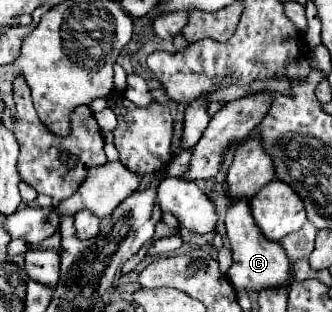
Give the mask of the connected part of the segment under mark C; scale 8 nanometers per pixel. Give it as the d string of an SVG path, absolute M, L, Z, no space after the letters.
M235 200L229 206L225 216L225 228L233 252L233 264L227 272L227 278L231 280L233 288L263 290L289 286L289 258L285 250L279 246L279 242L269 242L265 236L261 236L261 230L257 230L257 222L253 222L253 216L249 214L247 200Z

